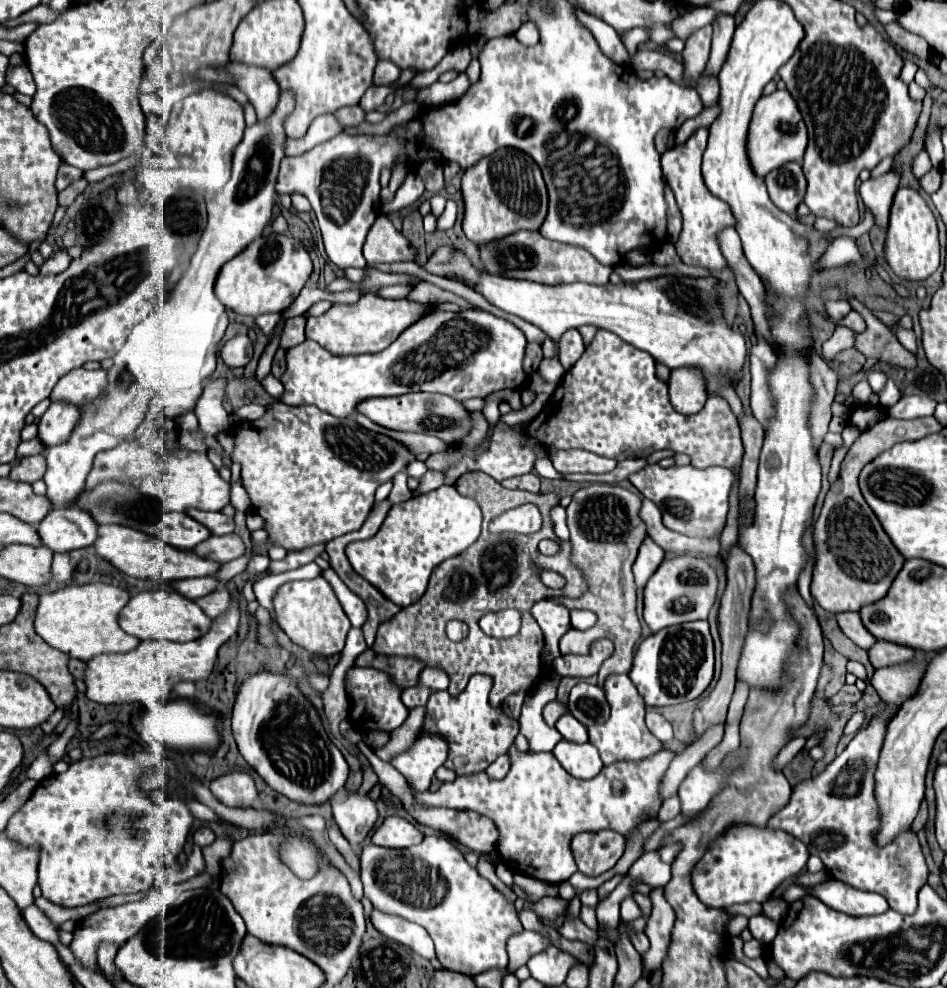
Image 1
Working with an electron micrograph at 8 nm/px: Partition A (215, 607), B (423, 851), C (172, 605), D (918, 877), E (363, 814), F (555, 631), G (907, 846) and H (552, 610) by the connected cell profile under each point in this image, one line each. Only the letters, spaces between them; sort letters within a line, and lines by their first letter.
A
B
C
D G
E
F H

